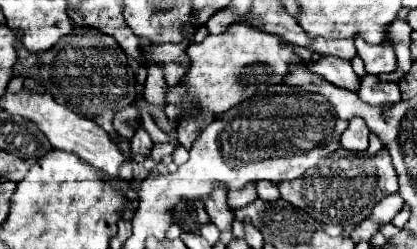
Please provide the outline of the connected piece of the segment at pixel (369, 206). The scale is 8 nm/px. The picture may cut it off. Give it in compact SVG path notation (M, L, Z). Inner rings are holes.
M339 148L295 182L281 182L279 190L283 200L305 210L323 224L361 224L381 198L397 192L397 174L385 148L375 156L369 156L367 152L349 154Z

